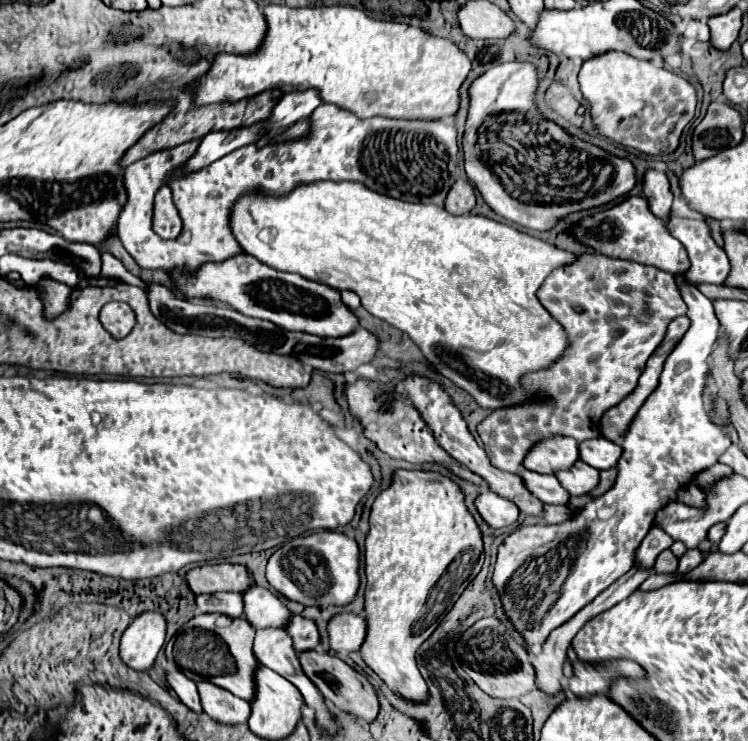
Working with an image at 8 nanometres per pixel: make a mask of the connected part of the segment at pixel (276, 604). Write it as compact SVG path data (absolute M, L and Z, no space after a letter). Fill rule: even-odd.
M257 583L243 591L243 613L253 627L285 627L285 619L291 615L279 597Z

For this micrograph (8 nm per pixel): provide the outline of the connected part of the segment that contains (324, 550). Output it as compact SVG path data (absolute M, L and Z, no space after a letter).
M315 531L301 535L277 547L267 563L269 585L285 599L297 601L301 605L345 605L353 601L359 589L359 547L355 539L335 531Z

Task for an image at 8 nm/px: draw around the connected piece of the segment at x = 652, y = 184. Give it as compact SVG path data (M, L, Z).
M649 169L645 173L643 193L645 193L645 199L649 201L649 209L655 213L655 217L659 217L667 223L669 211L671 211L671 201L673 201L667 175L663 171Z

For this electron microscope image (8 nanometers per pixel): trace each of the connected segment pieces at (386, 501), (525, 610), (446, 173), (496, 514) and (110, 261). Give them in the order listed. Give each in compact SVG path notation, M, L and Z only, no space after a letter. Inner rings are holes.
M397 471L395 481L389 489L385 489L373 503L371 517L369 517L369 533L365 539L365 605L363 615L367 621L367 635L359 649L361 659L365 665L391 689L395 695L409 703L427 703L429 691L427 683L421 677L415 661L415 653L421 643L435 631L431 629L433 623L427 625L427 597L437 579L445 573L449 563L462 554L472 549L483 551L481 531L475 519L469 515L461 489L447 477L437 473L425 471Z
M675 273L675 279L681 297L689 307L687 317L691 319L691 327L673 349L673 353L667 357L659 387L643 403L623 437L623 453L617 461L617 479L613 487L605 495L591 499L581 511L577 511L571 519L559 525L525 525L515 529L497 549L491 583L495 591L499 591L501 607L507 619L511 621L513 629L521 633L527 647L545 643L553 629L567 623L601 591L605 591L611 583L625 575L635 565L635 551L653 527L655 513L667 503L675 501L677 493L687 487L697 473L715 465L731 445L723 429L709 419L703 403L703 387L709 373L709 355L719 337L719 321L715 317L713 303L695 285L691 285L683 273Z
M321 103L313 113L311 113L311 133L307 135L307 137L303 137L303 139L297 139L297 141L285 141L285 143L275 143L275 145L265 145L265 147L257 147L257 145L245 145L245 147L241 147L241 149L237 149L237 151L233 151L233 153L229 153L229 155L225 155L225 157L221 157L221 159L217 159L217 163L211 163L209 167L205 167L205 169L201 169L201 171L197 171L197 173L193 173L193 175L187 175L185 179L173 179L173 181L169 181L167 185L171 187L171 193L173 193L173 203L175 203L175 207L177 207L177 211L179 211L179 217L183 219L183 231L181 231L181 235L177 237L177 239L173 239L173 241L163 241L161 237L153 237L153 227L151 227L151 215L153 215L153 197L155 197L155 193L157 193L157 189L161 187L161 185L165 185L165 179L167 179L167 173L173 169L173 167L179 167L181 163L185 163L185 159L189 159L189 155L193 155L193 151L197 149L197 143L199 141L193 141L193 143L183 143L183 145L179 145L179 147L173 147L173 149L169 149L169 151L157 151L157 153L153 153L153 155L149 155L149 157L145 157L145 159L141 159L141 161L137 161L137 163L133 163L131 167L127 167L125 169L125 191L127 191L127 201L125 201L125 205L123 205L123 209L121 209L121 215L119 215L119 225L117 225L117 235L119 235L119 239L121 239L121 243L123 243L123 247L129 251L129 255L139 263L139 267L143 267L143 269L161 269L161 271L165 271L169 277L171 277L171 273L173 271L179 271L179 273L185 273L187 275L187 271L189 271L189 275L193 275L201 265L205 265L205 263L217 263L217 261L225 261L227 257L235 257L235 255L239 255L239 253L243 253L243 249L241 249L241 245L237 243L237 239L233 237L233 231L231 231L231 209L233 209L233 205L237 203L237 199L241 197L241 195L247 195L247 193L259 193L259 195L265 195L265 197L283 197L283 195L287 195L287 193L291 193L293 191L293 187L299 187L299 185L307 185L307 183L315 183L315 181L359 181L359 183L363 183L365 187L369 187L369 189L373 189L375 193L381 193L381 195L389 195L389 197L393 197L393 199L401 199L401 201L413 201L413 203L433 203L433 205L437 205L437 207L443 207L443 203L445 203L445 197L447 197L447 191L449 191L449 187L455 183L455 179L457 179L457 153L459 153L459 145L457 145L457 131L455 131L455 127L453 125L449 125L447 121L401 121L401 119L385 119L385 117L371 117L371 119L359 119L359 117L355 117L355 113L351 113L351 111L345 111L345 109L339 109L337 105L331 105L331 103Z
M493 491L479 493L477 499L475 499L475 507L477 507L479 515L483 517L483 521L493 529L513 525L517 521L517 517L519 517L517 505L503 499L503 497L499 497Z
M108 252L102 253L102 268L100 277L106 277L109 279L117 279L122 280L125 283L138 286L142 288L145 292L147 292L147 287L145 282L143 282L139 277L135 277L131 273L129 273L123 264L115 258L113 255L111 255Z

